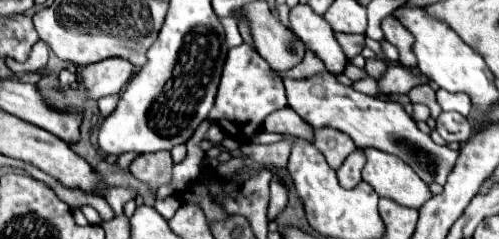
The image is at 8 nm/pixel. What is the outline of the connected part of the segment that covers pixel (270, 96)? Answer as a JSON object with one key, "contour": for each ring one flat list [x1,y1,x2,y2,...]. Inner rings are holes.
{"contour":[[245,43,229,49,227,61,223,65,223,75,221,75,217,99,215,99,215,105,209,113,209,119,213,123,225,123,225,121,243,123,247,135,251,137,261,127,263,119,271,111,277,111,285,105,287,105,287,99,285,99,283,81,279,77,271,75,271,69,265,63,265,59]]}

